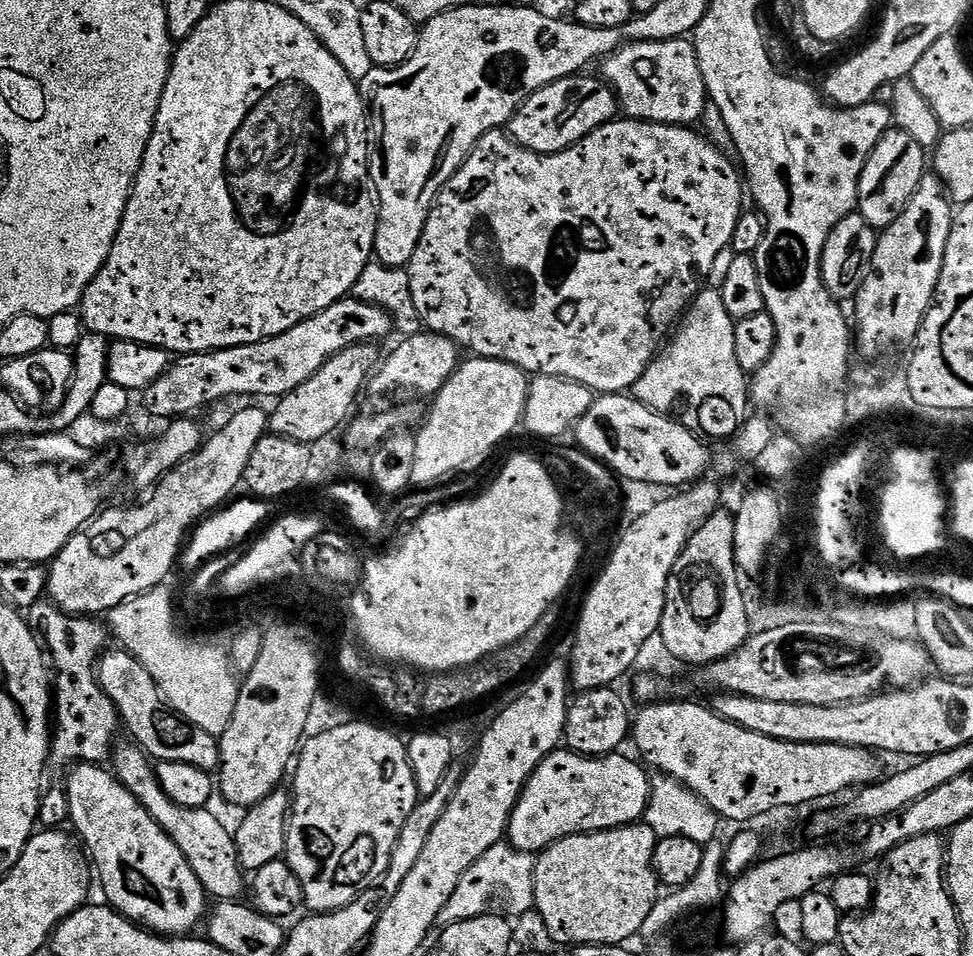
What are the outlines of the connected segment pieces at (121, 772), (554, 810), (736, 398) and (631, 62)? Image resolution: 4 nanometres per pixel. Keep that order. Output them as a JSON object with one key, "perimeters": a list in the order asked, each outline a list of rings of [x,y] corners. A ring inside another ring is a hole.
{"perimeters":[[[[139,747],[115,749],[115,775],[125,788],[136,796],[136,801],[164,827],[168,836],[182,850],[190,862],[194,874],[204,883],[205,893],[220,902],[236,902],[246,892],[245,873],[240,866],[240,857],[236,854],[236,842],[231,831],[220,825],[218,817],[212,810],[202,808],[183,808],[178,806],[162,790],[160,779],[156,777],[153,761]]],[[[557,750],[551,752],[549,756],[532,771],[532,777],[524,783],[524,789],[520,791],[520,800],[512,810],[512,818],[508,821],[508,830],[506,833],[507,843],[511,844],[518,852],[529,854],[539,854],[551,844],[557,844],[568,836],[579,836],[585,832],[604,832],[608,828],[622,828],[626,824],[635,824],[648,811],[648,801],[650,793],[650,777],[639,768],[632,760],[627,760],[624,754],[613,754],[610,756],[601,756],[599,758],[589,758],[580,756],[571,750]]],[[[701,290],[682,324],[685,328],[671,337],[672,345],[670,340],[642,378],[638,378],[634,396],[645,407],[671,418],[697,437],[709,436],[712,440],[735,437],[749,415],[750,405],[750,384],[744,381],[746,374],[738,366],[734,350],[737,321],[726,310],[719,291]]],[[[691,39],[641,40],[625,43],[607,61],[602,73],[603,79],[611,84],[619,103],[633,120],[647,120],[649,124],[675,124],[677,126],[695,125],[695,120],[704,112],[704,103],[709,103],[708,87],[704,84],[704,75],[700,69],[700,60],[696,57],[696,46]]]]}

